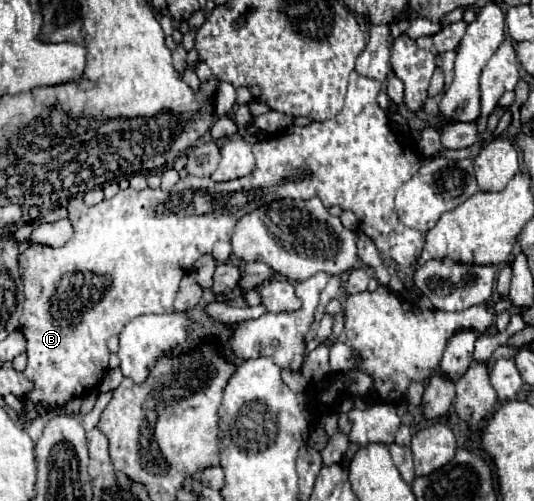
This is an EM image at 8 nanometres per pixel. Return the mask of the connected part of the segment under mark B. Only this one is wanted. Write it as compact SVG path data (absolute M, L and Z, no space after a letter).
M352 72L348 78L346 104L334 118L310 122L308 126L288 126L286 134L280 138L258 140L252 146L256 168L250 176L230 182L212 182L210 178L186 176L180 178L172 190L126 188L96 206L86 206L82 198L74 198L68 206L74 236L66 242L66 246L52 248L30 244L18 256L26 296L20 316L20 330L28 342L28 366L24 374L34 382L34 390L26 396L26 408L34 406L30 402L54 406L68 402L70 398L84 396L96 388L108 370L108 338L120 334L122 328L140 314L172 312L172 302L184 276L182 266L192 266L200 254L210 254L216 240L230 240L238 218L258 206L264 206L266 202L278 198L310 200L318 196L326 208L340 206L342 210L352 210L360 222L366 220L366 234L384 256L394 258L400 266L414 266L424 248L424 234L400 224L394 212L394 194L418 172L422 162L410 142L404 136L394 134L388 116L378 106L376 94L380 88L382 82Z

